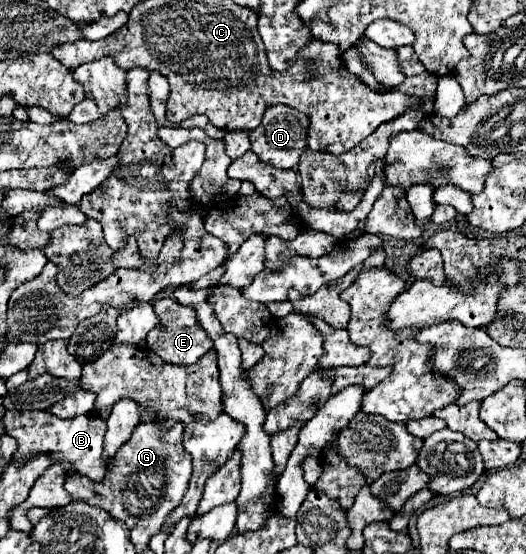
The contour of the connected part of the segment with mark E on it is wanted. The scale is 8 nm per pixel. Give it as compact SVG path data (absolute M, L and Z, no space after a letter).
M165 297L155 299L153 309L159 317L159 325L147 335L147 347L163 361L173 365L193 365L211 349L211 337L207 337L205 329L195 321L195 311L191 307L183 307L175 299Z

